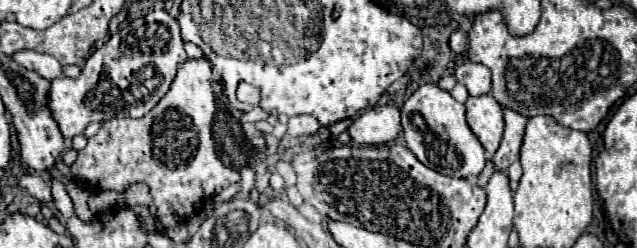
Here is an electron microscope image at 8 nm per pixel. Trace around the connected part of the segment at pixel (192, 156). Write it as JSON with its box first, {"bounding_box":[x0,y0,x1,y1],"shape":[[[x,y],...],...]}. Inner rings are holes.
{"bounding_box":[71,58,241,228],"shape":[[[207,58],[181,64],[169,92],[149,114],[139,120],[107,120],[101,130],[89,138],[87,146],[77,152],[71,176],[93,190],[115,192],[123,192],[131,184],[143,182],[153,196],[157,220],[163,228],[173,228],[189,220],[207,198],[241,180],[237,170],[227,168],[219,160],[211,138],[215,94],[209,82],[211,62]]]}

